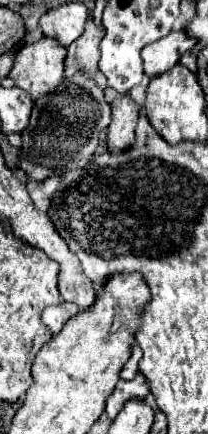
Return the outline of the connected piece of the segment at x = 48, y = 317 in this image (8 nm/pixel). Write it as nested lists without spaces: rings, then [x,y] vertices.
[[[59,303],[59,305],[47,307],[43,311],[43,323],[51,329],[53,335],[57,335],[63,329],[65,321],[75,317],[77,313],[79,313],[79,307],[75,303]]]

